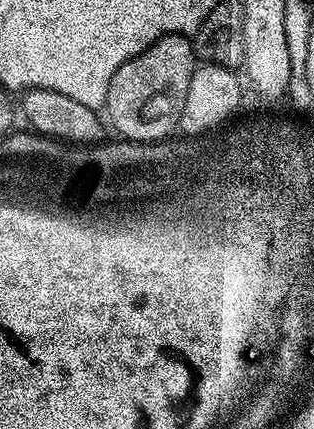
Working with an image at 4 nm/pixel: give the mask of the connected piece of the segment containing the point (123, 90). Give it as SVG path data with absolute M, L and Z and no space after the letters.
M170 34L166 35L164 38L160 38L151 45L148 50L145 50L141 55L137 55L132 59L127 59L127 61L112 75L112 79L108 85L108 93L106 94L106 102L104 104L104 111L107 111L108 117L113 125L113 127L121 134L119 135L123 140L127 142L163 142L162 139L170 136L172 133L177 132L180 117L183 115L184 103L188 97L189 82L192 81L192 73L196 66L196 52L193 47L193 42L184 35Z

